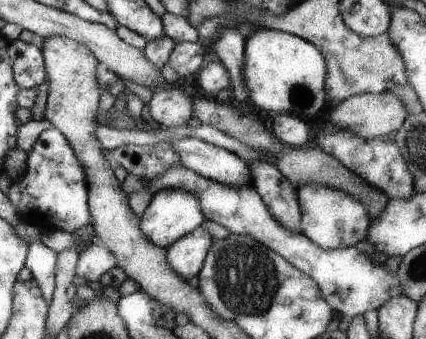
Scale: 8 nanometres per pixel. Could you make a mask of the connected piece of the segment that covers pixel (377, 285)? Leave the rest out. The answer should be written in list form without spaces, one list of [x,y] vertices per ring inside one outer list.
[[[178,163],[153,180],[128,173],[121,188],[127,196],[143,190],[150,191],[153,195],[163,190],[189,191],[191,195],[200,200],[207,220],[224,226],[231,233],[248,235],[257,239],[258,242],[271,248],[287,262],[297,267],[298,270],[313,278],[321,288],[322,298],[334,308],[335,313],[339,312],[342,317],[347,316],[348,319],[363,317],[365,312],[378,310],[391,298],[403,295],[398,279],[386,268],[385,264],[372,262],[367,254],[361,254],[354,246],[324,250],[302,233],[286,230],[274,218],[269,208],[262,202],[262,196],[252,186],[226,186],[204,178]]]

